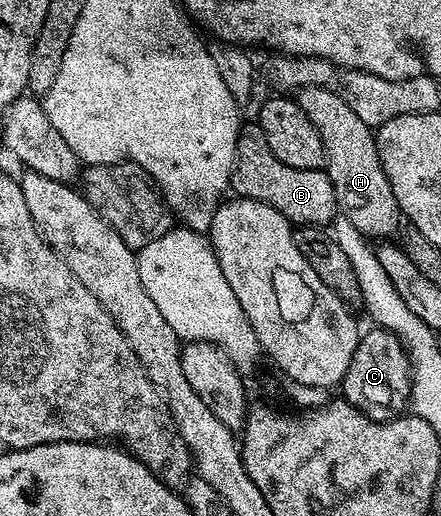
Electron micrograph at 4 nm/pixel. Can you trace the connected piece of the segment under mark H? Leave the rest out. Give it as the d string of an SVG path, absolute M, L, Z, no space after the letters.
M312 85L300 90L295 100L321 136L325 148L323 168L331 179L340 216L351 219L351 223L355 223L357 230L366 239L388 238L385 237L388 233L402 228L403 218L395 199L395 191L391 191L391 183L387 183L387 175L381 166L374 130L363 123L363 119L359 119L359 115L355 115L347 103L343 103L336 88L329 88L325 85Z

